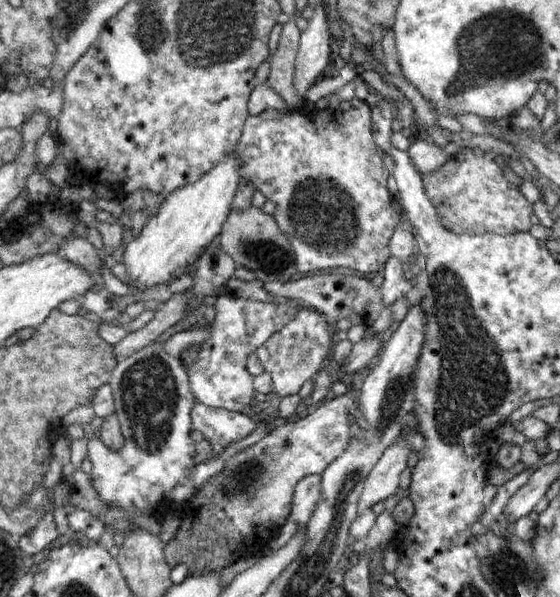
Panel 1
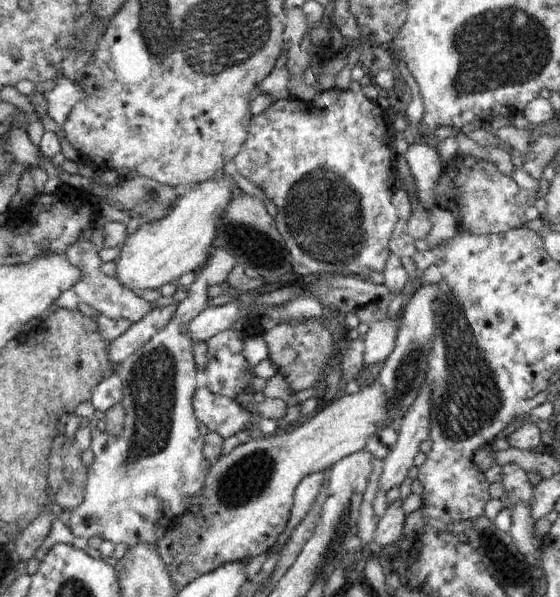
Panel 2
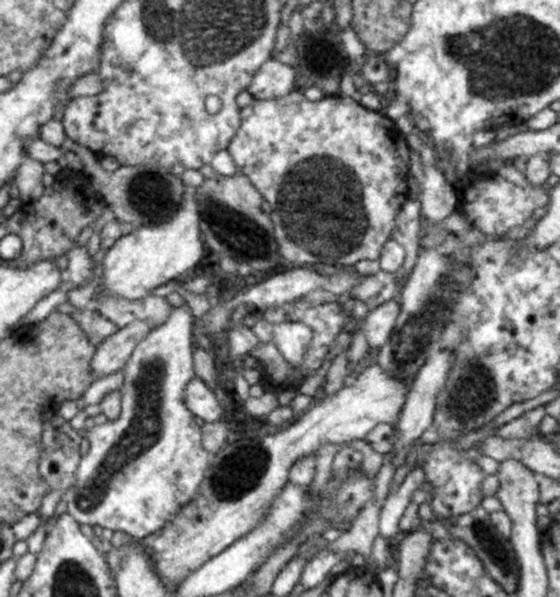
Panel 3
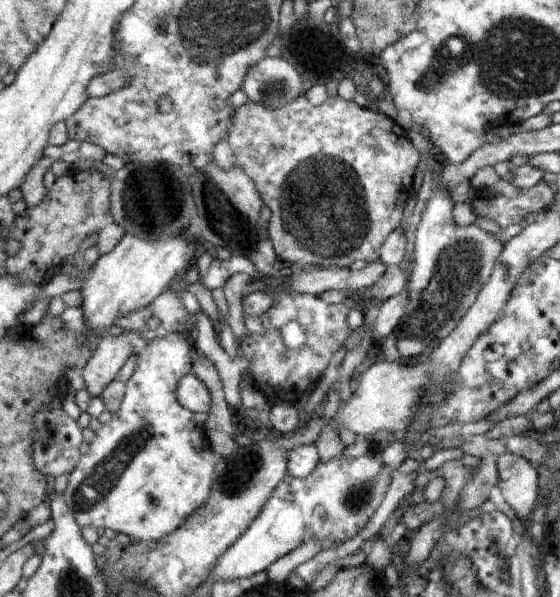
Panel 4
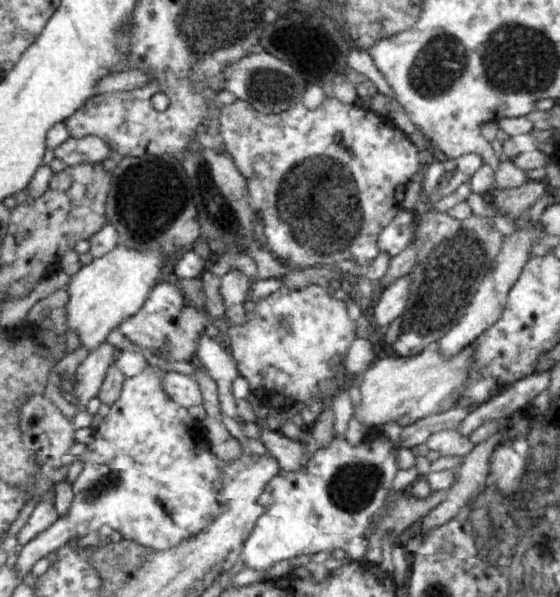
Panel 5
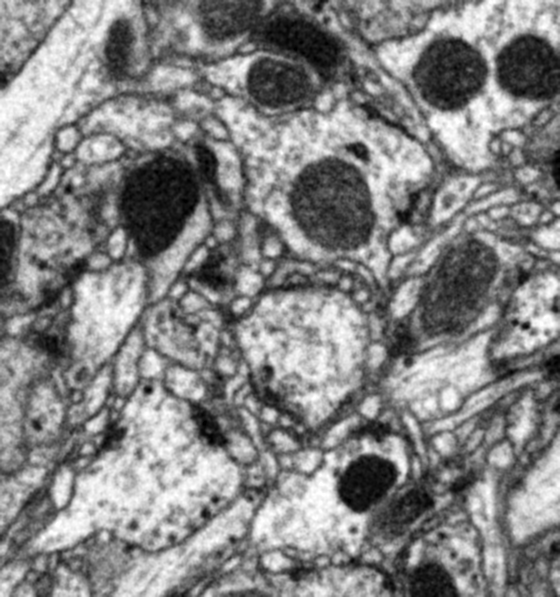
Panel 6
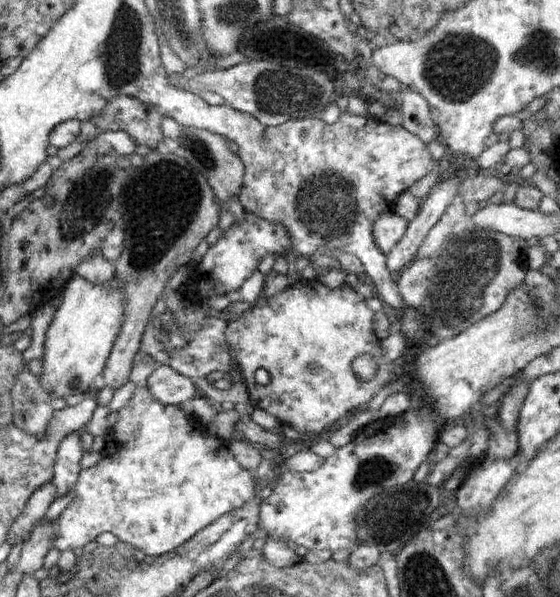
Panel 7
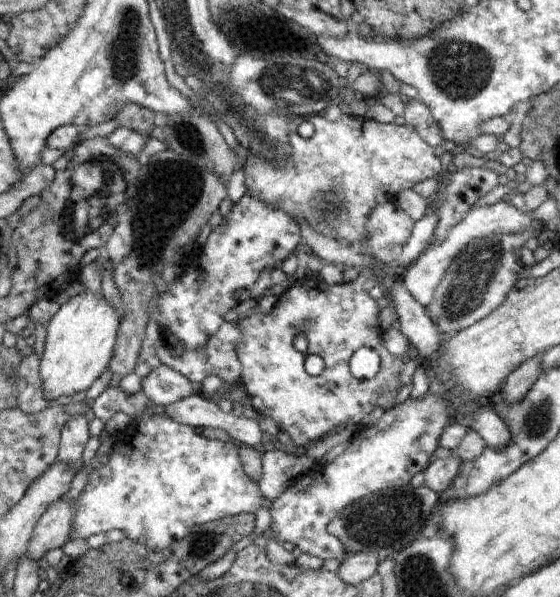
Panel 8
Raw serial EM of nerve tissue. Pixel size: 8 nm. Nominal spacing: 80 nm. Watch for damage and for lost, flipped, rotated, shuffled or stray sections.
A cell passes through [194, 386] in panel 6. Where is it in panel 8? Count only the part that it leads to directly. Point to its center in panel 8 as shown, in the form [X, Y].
[165, 386]

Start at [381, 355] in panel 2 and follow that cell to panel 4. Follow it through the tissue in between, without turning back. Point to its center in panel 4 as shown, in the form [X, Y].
[392, 311]

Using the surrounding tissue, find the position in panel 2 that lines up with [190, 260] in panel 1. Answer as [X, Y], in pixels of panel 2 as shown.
[195, 252]

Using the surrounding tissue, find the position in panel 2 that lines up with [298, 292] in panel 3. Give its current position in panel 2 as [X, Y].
[305, 300]

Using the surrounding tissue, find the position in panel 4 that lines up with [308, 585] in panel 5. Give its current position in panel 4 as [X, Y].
[302, 584]

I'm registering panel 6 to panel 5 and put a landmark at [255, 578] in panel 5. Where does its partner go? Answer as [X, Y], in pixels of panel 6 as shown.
[249, 574]

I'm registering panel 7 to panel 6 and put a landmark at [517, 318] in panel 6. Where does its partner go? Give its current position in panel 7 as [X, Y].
[528, 308]

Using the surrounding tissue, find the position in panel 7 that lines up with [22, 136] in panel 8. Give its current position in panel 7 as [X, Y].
[20, 131]

